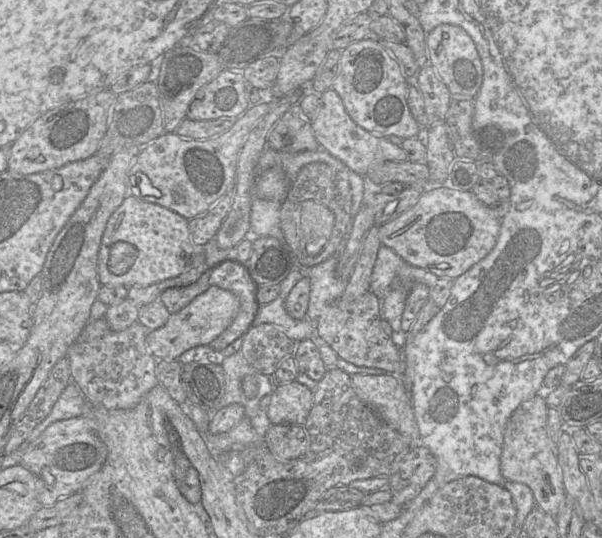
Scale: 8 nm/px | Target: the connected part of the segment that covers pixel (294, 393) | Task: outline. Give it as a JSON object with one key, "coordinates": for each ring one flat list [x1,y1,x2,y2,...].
{"coordinates":[[294,380,274,390,267,416,271,424,304,425,312,405,313,391]]}

